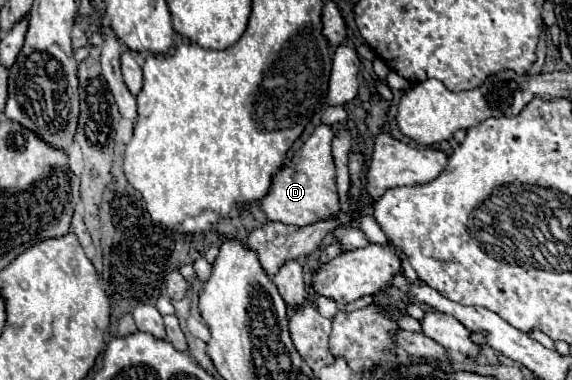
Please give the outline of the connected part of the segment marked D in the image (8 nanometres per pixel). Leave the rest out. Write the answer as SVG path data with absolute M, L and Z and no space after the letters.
M318 125L312 135L294 153L288 165L280 167L272 177L270 191L258 201L258 207L266 213L270 221L282 221L292 225L314 223L314 219L326 219L330 213L340 209L336 193L336 173L334 159L330 155L330 143L334 139L334 129L330 125Z

